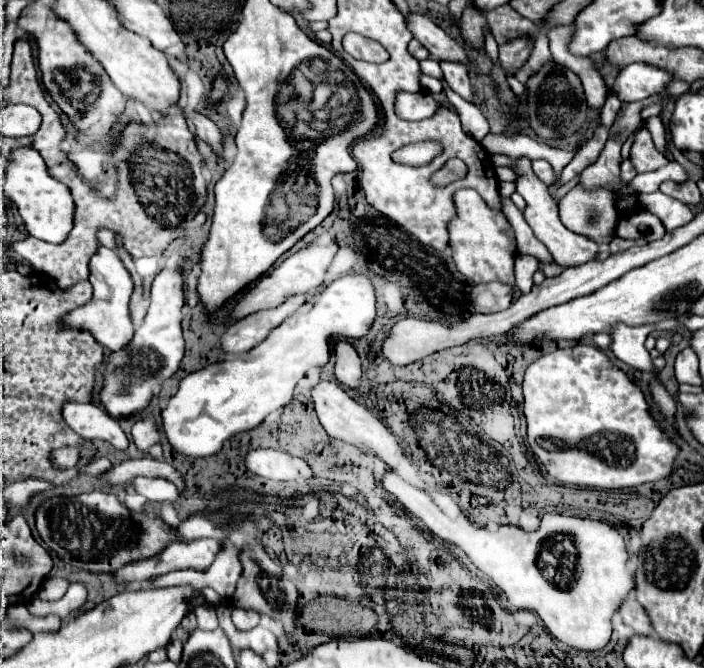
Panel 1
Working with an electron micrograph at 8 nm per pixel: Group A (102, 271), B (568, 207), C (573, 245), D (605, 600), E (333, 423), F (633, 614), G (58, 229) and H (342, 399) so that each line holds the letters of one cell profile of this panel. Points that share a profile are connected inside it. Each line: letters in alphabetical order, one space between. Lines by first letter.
A
B
C
D
E H
F
G

